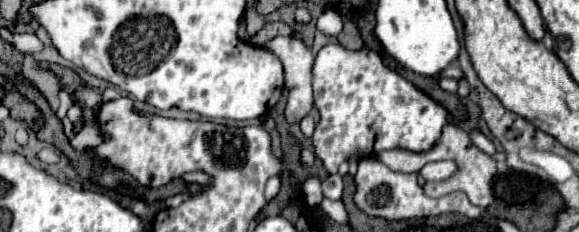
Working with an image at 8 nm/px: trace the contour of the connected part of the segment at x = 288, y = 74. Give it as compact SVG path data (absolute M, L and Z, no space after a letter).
M273 37L263 47L275 53L285 69L285 87L289 89L289 99L285 107L287 123L299 123L313 107L311 93L311 67L315 53L299 37Z

